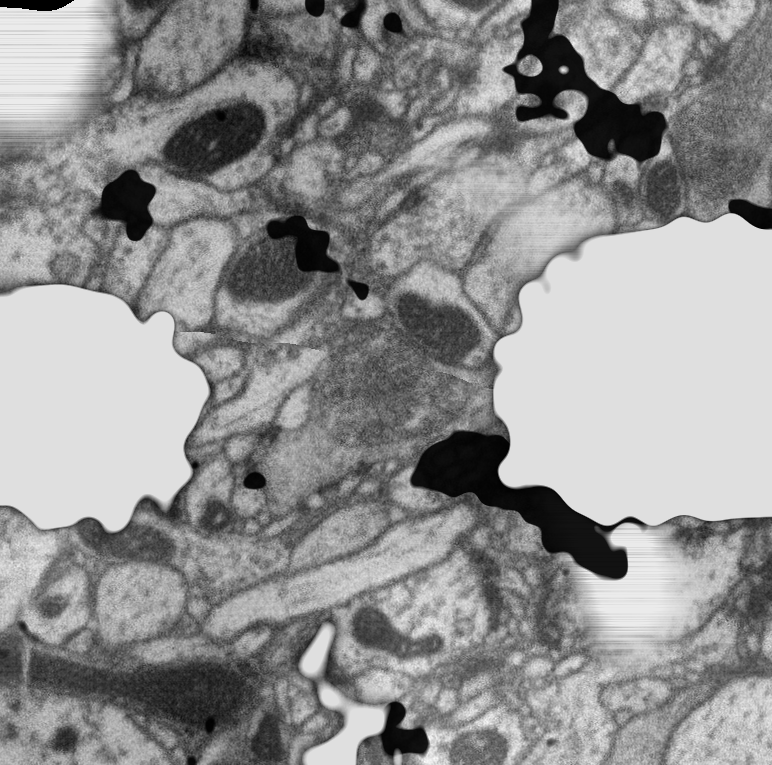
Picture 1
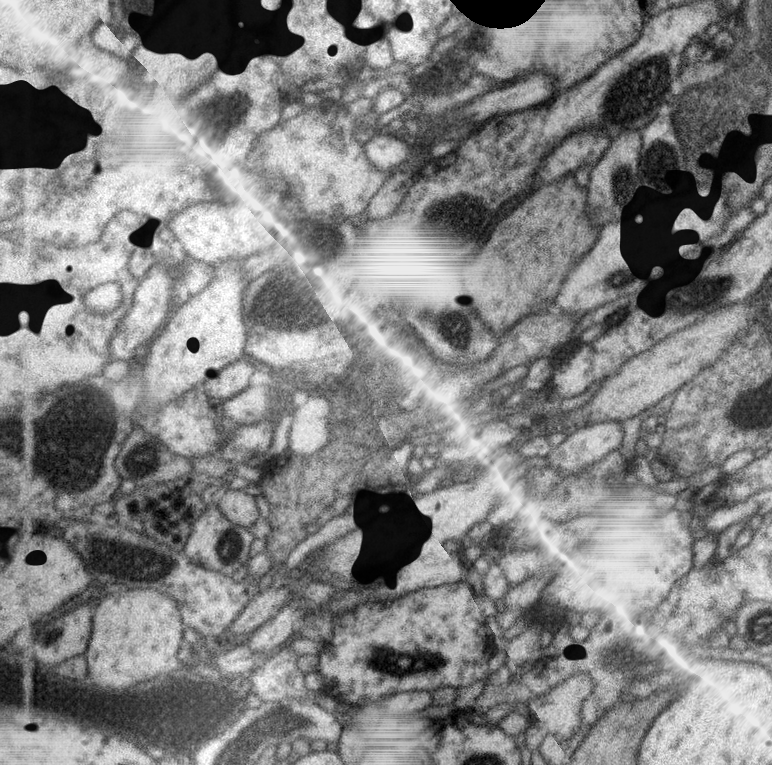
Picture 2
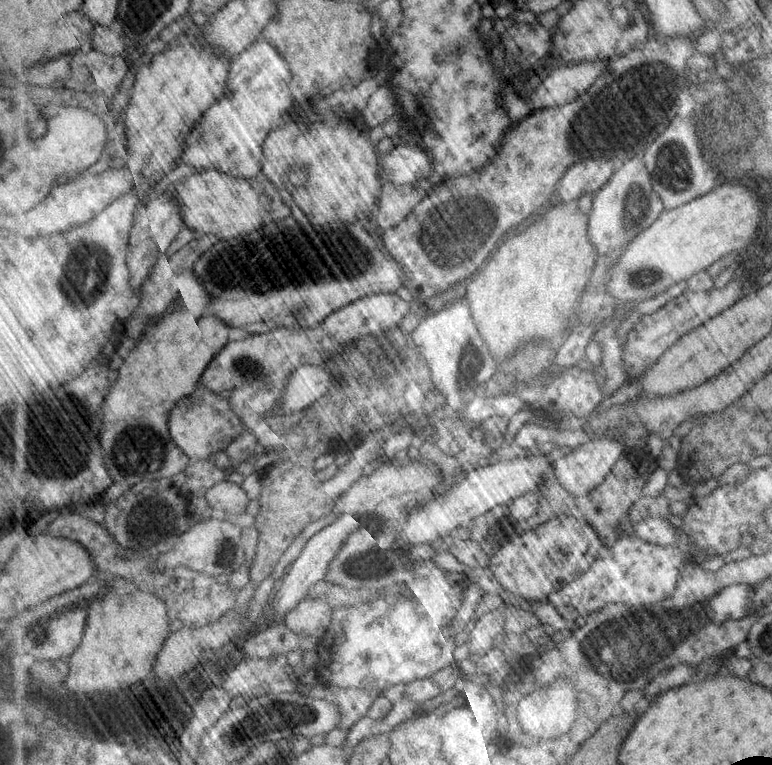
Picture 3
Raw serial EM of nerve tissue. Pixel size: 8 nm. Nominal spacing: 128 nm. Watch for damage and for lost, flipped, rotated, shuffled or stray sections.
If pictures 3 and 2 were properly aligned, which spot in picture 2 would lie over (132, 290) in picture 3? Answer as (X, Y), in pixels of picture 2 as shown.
(140, 297)

